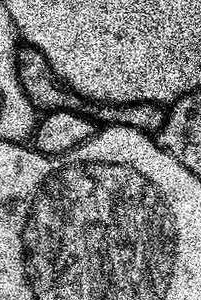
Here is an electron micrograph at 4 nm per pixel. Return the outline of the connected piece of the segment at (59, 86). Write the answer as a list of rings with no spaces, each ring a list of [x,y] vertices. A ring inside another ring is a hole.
[[[21,44],[16,51],[16,58],[18,59],[18,79],[22,83],[22,91],[26,91],[30,103],[34,103],[37,110],[44,113],[74,111],[93,122],[97,120],[102,125],[134,127],[149,135],[159,133],[165,125],[167,110],[158,104],[150,104],[149,101],[143,101],[140,104],[103,106],[94,101],[87,101],[85,97],[78,95],[73,89],[69,89],[64,82],[58,80],[56,72],[50,67],[50,63],[46,63],[46,55],[32,45]]]

